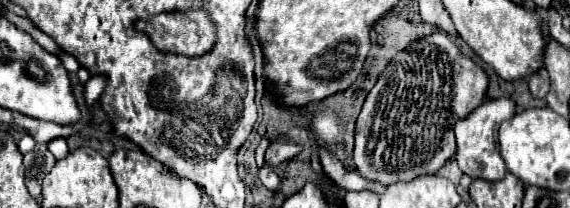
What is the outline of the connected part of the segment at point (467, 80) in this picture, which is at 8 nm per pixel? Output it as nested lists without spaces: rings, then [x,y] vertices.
[[[434,32],[414,40],[408,48],[404,48],[390,60],[390,64],[366,96],[366,102],[356,122],[356,170],[360,172],[360,176],[374,180],[382,186],[398,180],[412,180],[422,174],[436,174],[456,154],[454,124],[466,118],[478,104],[484,102],[486,90],[486,72],[468,56],[464,56],[444,32]]]

